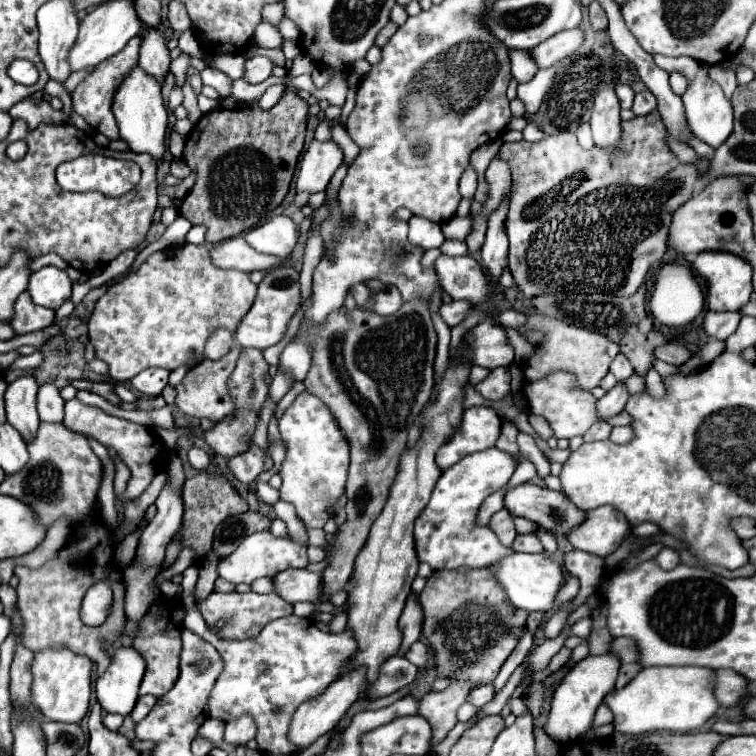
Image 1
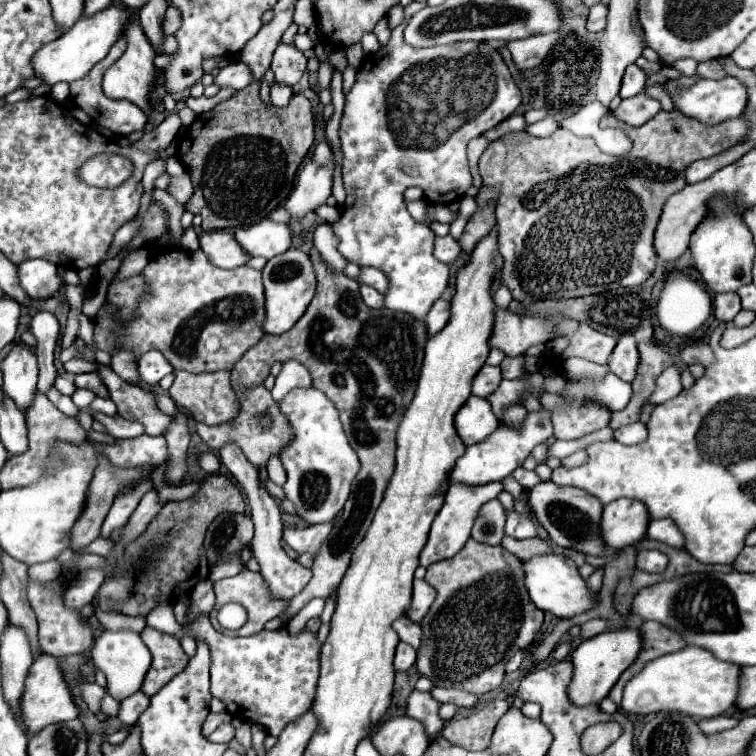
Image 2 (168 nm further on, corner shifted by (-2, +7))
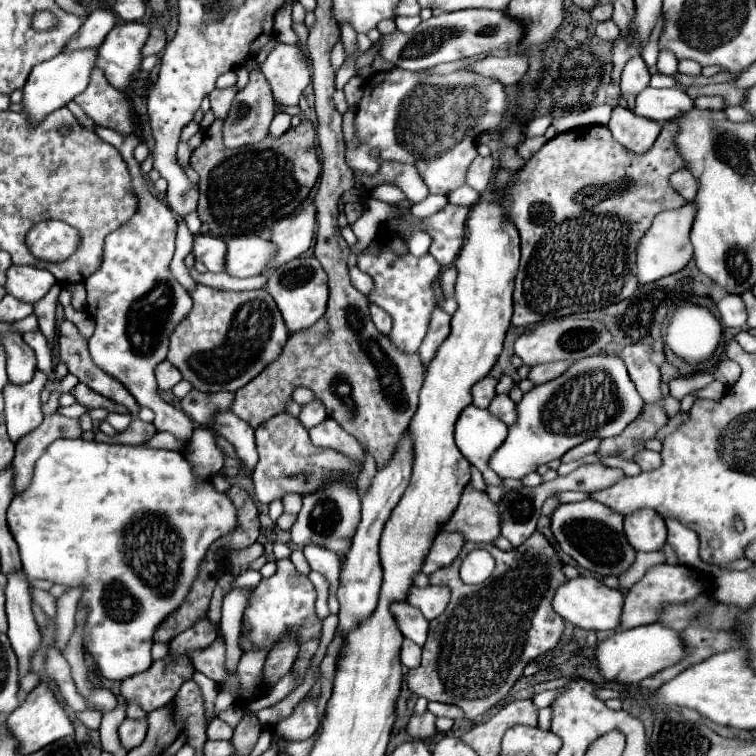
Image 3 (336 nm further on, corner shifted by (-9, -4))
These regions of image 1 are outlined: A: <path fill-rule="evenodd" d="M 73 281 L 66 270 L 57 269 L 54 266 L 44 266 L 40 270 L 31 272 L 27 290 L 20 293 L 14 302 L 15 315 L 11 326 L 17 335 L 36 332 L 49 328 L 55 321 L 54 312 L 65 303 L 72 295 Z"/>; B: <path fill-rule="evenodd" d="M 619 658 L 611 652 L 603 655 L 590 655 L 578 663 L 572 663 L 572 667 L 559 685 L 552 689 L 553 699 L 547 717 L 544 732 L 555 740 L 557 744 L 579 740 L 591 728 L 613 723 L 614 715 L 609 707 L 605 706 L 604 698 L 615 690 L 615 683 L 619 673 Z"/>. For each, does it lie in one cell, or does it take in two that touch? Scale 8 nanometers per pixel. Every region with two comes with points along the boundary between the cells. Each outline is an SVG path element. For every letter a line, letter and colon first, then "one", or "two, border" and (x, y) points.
A: two, border (27, 289), (31, 300), (36, 305), (47, 306), (54, 310)
B: two, border (603, 702), (595, 710), (592, 722), (593, 727)

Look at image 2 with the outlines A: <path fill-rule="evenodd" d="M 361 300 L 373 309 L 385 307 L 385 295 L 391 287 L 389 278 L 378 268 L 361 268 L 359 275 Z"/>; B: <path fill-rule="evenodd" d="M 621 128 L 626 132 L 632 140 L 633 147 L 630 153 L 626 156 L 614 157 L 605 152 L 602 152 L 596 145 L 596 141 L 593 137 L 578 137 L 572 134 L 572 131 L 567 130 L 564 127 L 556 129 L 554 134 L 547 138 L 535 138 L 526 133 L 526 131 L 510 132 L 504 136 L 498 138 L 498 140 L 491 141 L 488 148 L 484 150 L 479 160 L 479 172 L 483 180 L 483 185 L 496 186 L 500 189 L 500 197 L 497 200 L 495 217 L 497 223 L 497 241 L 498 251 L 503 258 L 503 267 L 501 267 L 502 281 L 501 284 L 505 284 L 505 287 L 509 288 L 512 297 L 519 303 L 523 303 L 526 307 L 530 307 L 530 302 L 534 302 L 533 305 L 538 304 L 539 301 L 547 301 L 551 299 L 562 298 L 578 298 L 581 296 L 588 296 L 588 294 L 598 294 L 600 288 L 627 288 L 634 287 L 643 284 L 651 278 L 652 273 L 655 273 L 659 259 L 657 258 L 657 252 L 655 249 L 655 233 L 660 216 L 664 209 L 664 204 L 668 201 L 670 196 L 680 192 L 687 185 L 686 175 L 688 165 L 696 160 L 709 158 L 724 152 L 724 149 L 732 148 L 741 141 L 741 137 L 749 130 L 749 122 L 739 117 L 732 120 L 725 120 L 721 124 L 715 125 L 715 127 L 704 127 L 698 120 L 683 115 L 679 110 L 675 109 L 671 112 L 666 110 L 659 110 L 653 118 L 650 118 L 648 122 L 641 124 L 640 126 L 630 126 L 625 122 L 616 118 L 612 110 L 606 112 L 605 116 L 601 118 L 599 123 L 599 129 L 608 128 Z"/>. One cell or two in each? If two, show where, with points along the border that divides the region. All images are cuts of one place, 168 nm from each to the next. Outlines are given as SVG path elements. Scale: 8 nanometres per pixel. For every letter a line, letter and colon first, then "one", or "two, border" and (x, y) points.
A: two, border (360, 283), (371, 285), (384, 295)
B: one

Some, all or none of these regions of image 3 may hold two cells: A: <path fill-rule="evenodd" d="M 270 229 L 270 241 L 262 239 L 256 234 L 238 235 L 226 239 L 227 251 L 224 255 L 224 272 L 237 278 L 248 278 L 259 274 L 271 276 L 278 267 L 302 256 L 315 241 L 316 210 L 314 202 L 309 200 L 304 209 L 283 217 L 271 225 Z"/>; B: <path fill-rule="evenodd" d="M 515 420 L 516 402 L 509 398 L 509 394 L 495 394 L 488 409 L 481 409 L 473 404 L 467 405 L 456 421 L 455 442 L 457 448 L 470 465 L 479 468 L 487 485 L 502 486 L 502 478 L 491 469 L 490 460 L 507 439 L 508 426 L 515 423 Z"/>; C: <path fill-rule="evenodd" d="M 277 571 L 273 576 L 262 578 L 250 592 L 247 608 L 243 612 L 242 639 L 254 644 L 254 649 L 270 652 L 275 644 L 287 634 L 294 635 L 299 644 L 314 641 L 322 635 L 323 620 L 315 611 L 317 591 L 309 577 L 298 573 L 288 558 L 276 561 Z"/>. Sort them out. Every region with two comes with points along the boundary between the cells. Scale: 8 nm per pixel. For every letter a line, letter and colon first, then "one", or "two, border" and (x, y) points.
A: two, border (270, 241), (275, 250), (260, 273)
B: two, border (488, 409), (498, 418), (508, 425)
C: one

